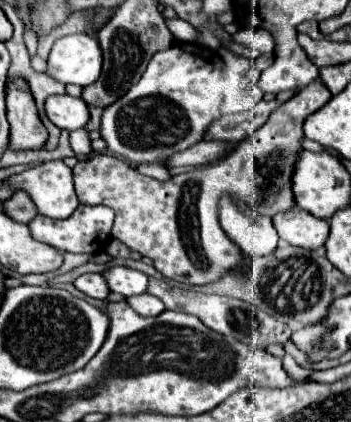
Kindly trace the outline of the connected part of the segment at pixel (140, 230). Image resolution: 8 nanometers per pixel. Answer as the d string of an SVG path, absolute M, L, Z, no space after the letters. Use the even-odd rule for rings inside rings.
M311 82L303 90L299 90L293 98L283 102L279 108L273 110L269 120L249 138L245 138L227 158L223 158L219 164L195 168L181 172L173 176L167 182L159 182L155 178L143 176L137 168L133 168L127 160L121 160L117 156L109 154L91 154L87 160L79 160L73 168L73 180L75 180L75 192L79 196L81 204L105 204L115 210L115 224L113 224L113 238L127 244L131 250L141 252L143 256L153 260L153 266L167 278L185 282L185 284L209 284L215 282L229 266L237 266L241 262L241 250L227 238L223 228L219 226L217 218L217 202L225 192L233 192L241 200L247 200L249 206L263 204L263 214L273 216L277 212L285 212L295 206L291 186L289 186L289 174L293 172L293 158L297 158L299 140L303 138L303 120L319 110L327 100L331 98L329 88L323 82Z

